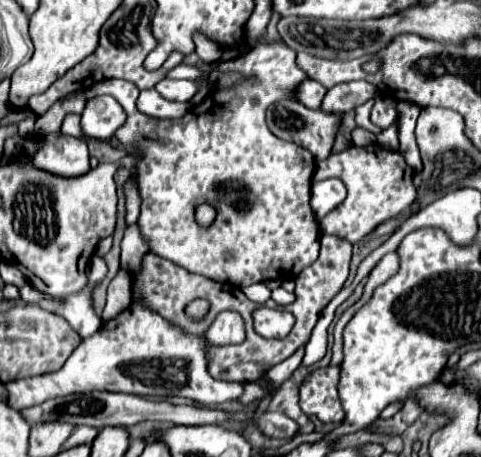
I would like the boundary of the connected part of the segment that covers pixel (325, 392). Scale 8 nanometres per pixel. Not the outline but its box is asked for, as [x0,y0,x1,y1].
[300,366,344,422]

